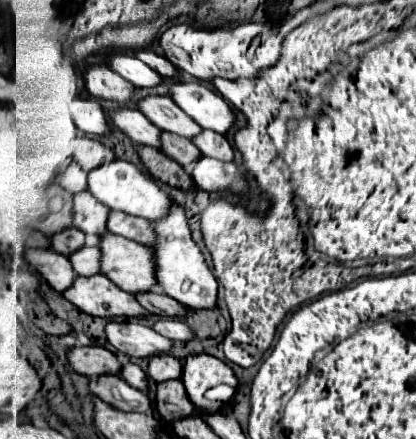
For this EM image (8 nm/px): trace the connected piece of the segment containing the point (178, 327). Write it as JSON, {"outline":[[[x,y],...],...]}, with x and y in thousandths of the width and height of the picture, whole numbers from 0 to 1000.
{"outline":[[[385,727],[370,736],[370,754],[389,759],[404,772],[428,772],[428,777],[457,777],[466,763],[452,740],[423,727]]]}

